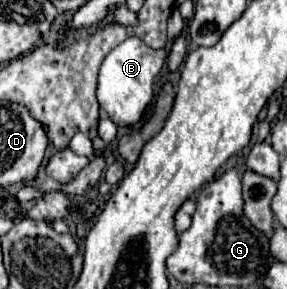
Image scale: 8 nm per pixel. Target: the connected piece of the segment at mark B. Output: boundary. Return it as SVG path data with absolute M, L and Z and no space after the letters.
M132 36L126 38L124 42L120 42L102 62L100 66L100 74L98 74L98 102L100 108L104 108L108 112L108 116L118 124L118 126L134 126L144 110L148 108L148 104L154 98L154 90L152 90L152 82L154 76L160 72L162 64L166 60L166 50L154 50L148 48L140 38Z

